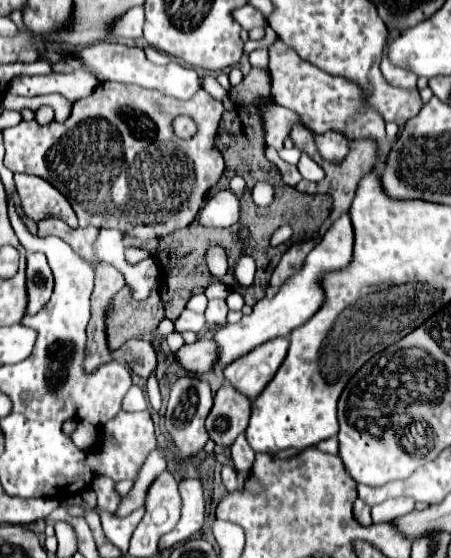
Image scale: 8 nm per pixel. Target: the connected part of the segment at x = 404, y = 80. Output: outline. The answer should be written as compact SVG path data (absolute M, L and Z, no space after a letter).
M386 55L382 57L380 69L382 69L384 79L386 79L390 85L400 87L400 89L416 89L418 77L412 75L412 73L408 73L408 71L400 71L398 67L392 67L392 63L388 63L388 57L386 57Z

